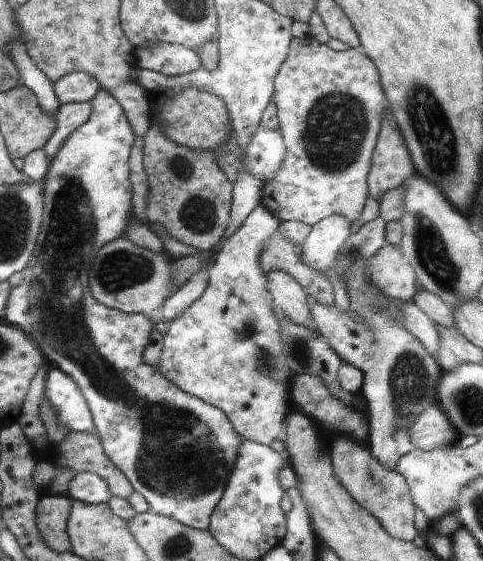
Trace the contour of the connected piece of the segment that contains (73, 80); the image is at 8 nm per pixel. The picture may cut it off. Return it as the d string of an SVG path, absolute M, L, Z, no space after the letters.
M72 72L60 79L54 78L53 86L61 105L90 102L101 89L95 77L82 72Z

